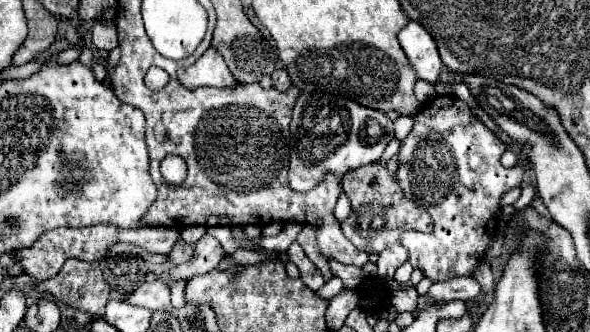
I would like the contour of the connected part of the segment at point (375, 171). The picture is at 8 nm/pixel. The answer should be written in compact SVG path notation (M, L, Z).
M379 162L347 172L343 176L343 190L351 200L351 214L341 222L343 234L349 242L353 242L359 250L365 250L367 254L379 254L387 246L393 246L395 242L399 242L399 236L405 230L431 230L429 214L415 208L411 200L405 200L395 176L387 174L387 168Z

